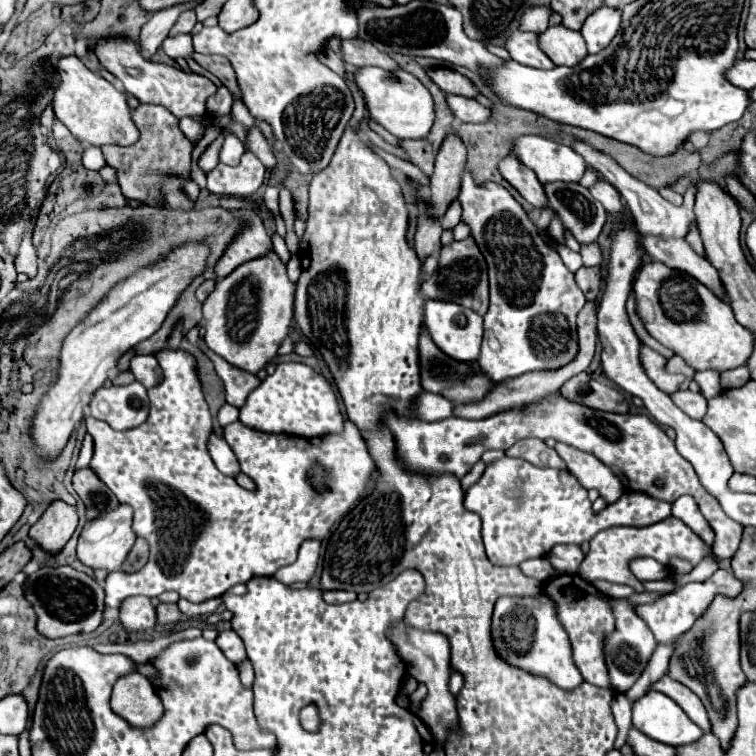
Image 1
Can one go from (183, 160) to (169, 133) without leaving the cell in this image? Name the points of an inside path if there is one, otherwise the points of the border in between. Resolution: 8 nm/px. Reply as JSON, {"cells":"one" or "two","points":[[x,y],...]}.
{"cells":"one","points":[[184,152],[177,141]]}

